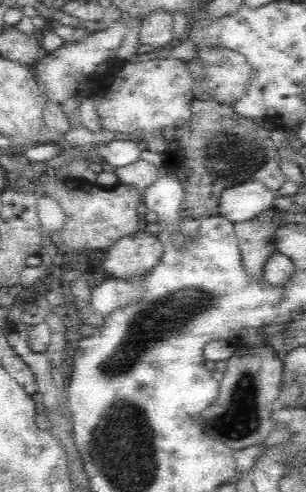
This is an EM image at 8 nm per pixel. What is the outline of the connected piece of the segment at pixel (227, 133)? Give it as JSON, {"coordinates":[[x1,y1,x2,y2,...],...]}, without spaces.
{"coordinates":[[195,99,191,111,191,119,173,131,173,139,165,145,165,159,161,163,161,169,183,185,183,199,179,205,179,217,183,221,201,221,211,215,221,215,221,193,237,185,263,183,271,191,281,189,287,179,281,173,281,157,271,141,271,131,263,129,263,123,245,119,233,109,233,105,219,101]]}

